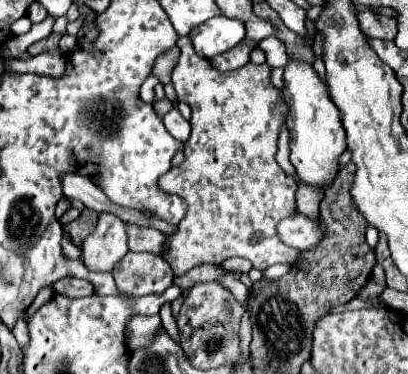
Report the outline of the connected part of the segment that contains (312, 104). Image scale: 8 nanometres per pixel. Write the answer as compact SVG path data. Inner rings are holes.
M294 62L284 68L284 100L288 104L286 126L290 130L290 162L300 182L326 190L340 172L338 158L346 150L346 134L342 134L342 122L338 108L330 102L326 84L318 78L314 68L306 62Z

